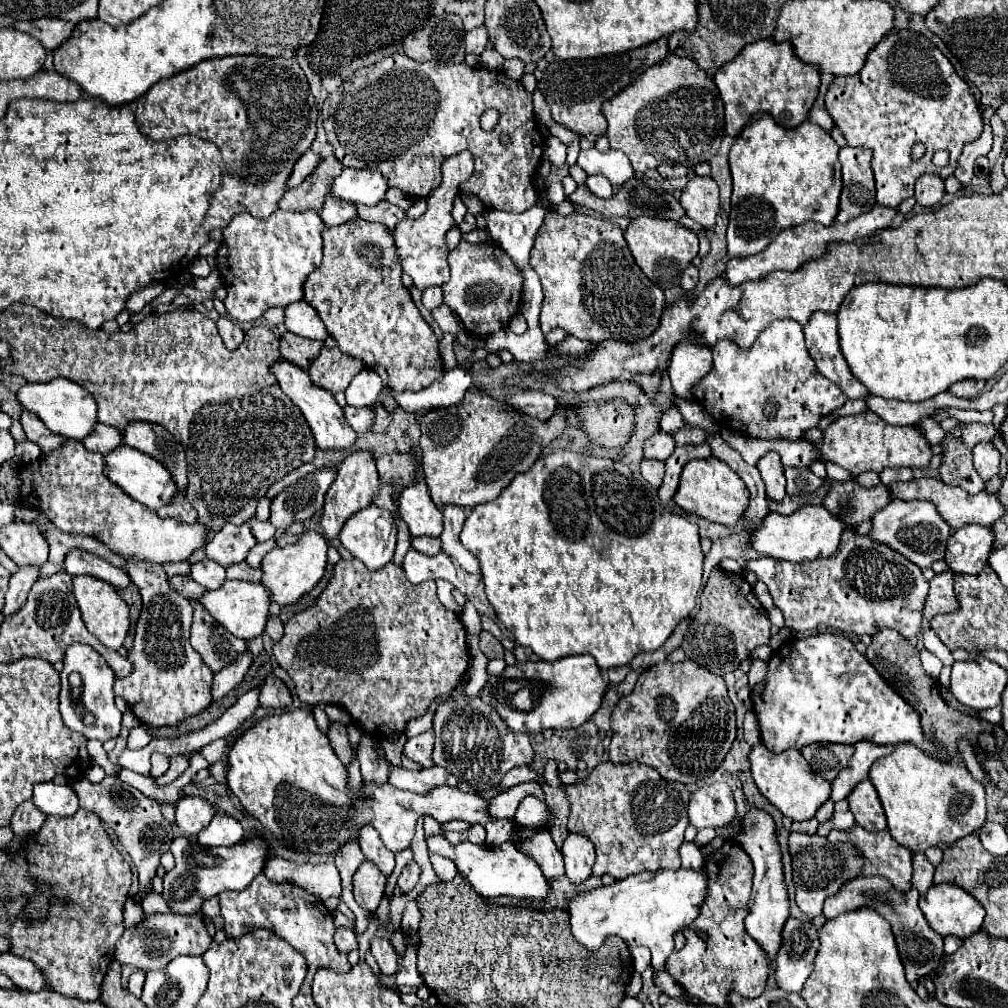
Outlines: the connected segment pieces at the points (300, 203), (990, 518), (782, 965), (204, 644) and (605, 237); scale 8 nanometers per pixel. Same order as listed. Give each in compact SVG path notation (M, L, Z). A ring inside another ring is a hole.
M335 156L323 158L321 166L305 178L305 182L297 188L291 188L285 192L283 200L279 202L281 210L291 210L291 212L305 212L305 210L319 210L323 206L323 200L327 196L327 188L331 178L341 174L343 166Z
M929 476L911 480L911 482L899 482L899 484L889 486L889 488L895 494L895 498L901 498L901 500L931 500L933 504L937 504L939 514L949 522L949 526L953 526L953 530L959 530L961 526L967 526L967 524L993 526L993 522L1007 512L1007 508L1001 504L997 494L981 490L979 494L973 496L973 494L967 494L965 490L961 490L957 486L949 486L949 484L945 484L937 478L929 478Z
M789 918L781 936L781 948L775 956L775 984L785 992L801 992L813 972L813 958L819 948L817 930L811 920Z
M193 598L193 626L191 626L191 646L201 654L205 664L211 668L213 674L229 666L233 660L237 660L239 654L245 652L247 642L233 638L223 626L217 626L205 610L201 610L201 604Z
M575 212L571 216L549 214L549 218L545 218L541 230L535 236L535 244L531 250L531 268L539 274L545 294L539 316L539 326L543 334L547 334L553 328L563 328L569 334L591 342L637 342L649 338L657 330L665 312L663 290L641 272L623 238L623 230L617 222L607 218L587 216L581 212Z

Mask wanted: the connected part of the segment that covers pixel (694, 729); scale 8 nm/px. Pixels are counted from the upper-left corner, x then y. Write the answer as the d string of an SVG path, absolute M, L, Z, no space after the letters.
M665 660L639 674L633 692L629 696L619 698L619 702L615 704L611 714L611 728L613 738L609 758L613 764L627 764L637 760L653 766L665 780L675 780L681 784L695 784L701 778L713 774L727 756L737 734L735 708L729 700L725 680L721 676L711 674L693 660L677 664Z

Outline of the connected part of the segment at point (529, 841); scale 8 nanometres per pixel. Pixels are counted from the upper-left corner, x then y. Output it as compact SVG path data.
M539 830L531 838L519 838L519 842L513 842L513 846L521 854L535 860L537 866L541 868L541 872L545 874L545 878L555 880L555 878L563 876L563 872L565 872L563 856L557 850L549 830Z

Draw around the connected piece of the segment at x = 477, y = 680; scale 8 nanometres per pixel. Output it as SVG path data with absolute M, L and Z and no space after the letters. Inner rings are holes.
M467 634L467 646L469 646L469 656L471 656L471 662L469 662L469 668L467 668L467 676L471 680L465 686L465 694L469 698L475 698L479 694L479 690L487 682L487 662L489 660L479 650L479 636L477 634L475 636Z

